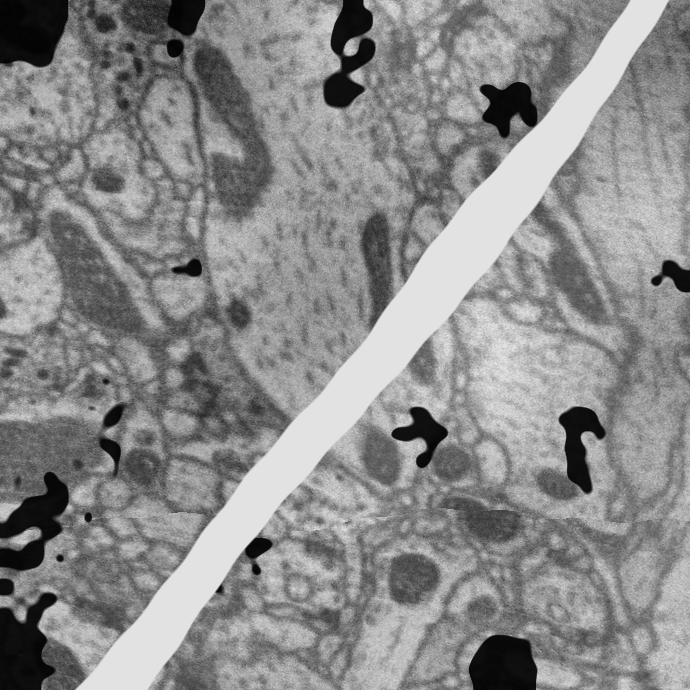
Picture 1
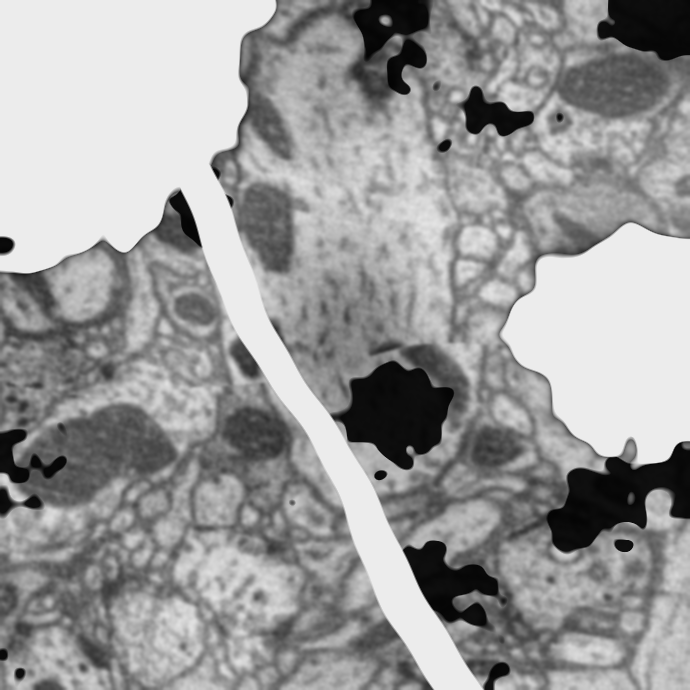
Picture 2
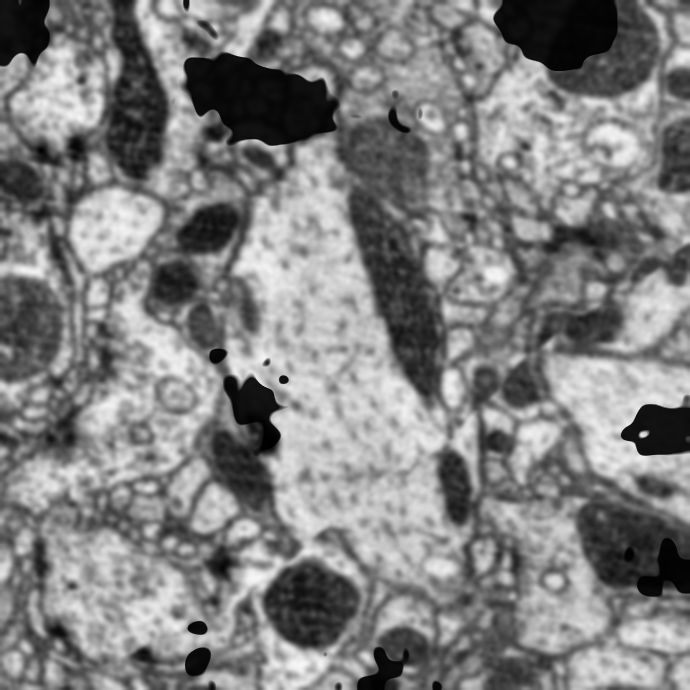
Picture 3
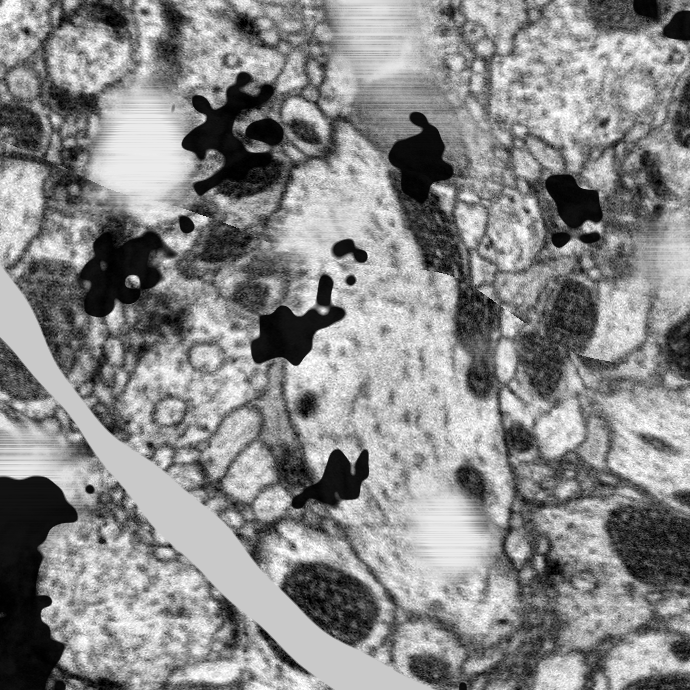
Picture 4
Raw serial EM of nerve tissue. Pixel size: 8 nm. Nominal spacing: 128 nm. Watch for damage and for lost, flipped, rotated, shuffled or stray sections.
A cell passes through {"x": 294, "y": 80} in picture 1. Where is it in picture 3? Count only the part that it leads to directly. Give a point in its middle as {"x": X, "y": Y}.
{"x": 334, "y": 345}

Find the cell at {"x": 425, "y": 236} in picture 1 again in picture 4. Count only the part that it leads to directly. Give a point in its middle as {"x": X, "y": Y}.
{"x": 470, "y": 223}

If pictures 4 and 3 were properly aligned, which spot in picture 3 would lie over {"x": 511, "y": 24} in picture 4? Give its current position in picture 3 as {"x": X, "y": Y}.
{"x": 495, "y": 66}

